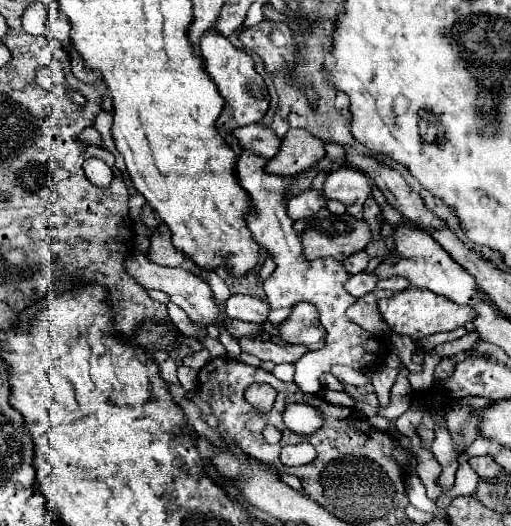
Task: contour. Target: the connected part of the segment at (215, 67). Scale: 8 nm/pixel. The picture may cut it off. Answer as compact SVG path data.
M209 29L201 37L199 53L201 53L207 75L215 83L219 95L225 99L225 107L223 107L215 127L219 131L233 131L237 127L245 127L245 125L253 125L253 123L261 121L261 117L265 115L265 111L269 107L269 93L263 83L263 77L253 67L251 55L243 49L233 47L233 43L227 37L217 35L213 29Z

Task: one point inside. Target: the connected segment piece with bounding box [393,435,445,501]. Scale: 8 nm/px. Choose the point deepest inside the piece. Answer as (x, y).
(428, 469)

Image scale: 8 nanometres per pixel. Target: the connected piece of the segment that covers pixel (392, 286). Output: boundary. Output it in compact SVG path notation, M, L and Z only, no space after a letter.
M395 275L395 277L391 277L391 279L385 279L385 281L379 281L379 283L377 283L377 289L389 289L389 291L393 291L393 293L403 291L403 289L407 289L407 287L409 287L409 279L399 277L399 275Z

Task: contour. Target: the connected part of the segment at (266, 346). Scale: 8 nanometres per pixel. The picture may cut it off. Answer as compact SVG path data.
M251 337L239 339L239 345L243 351L253 353L261 361L273 361L273 363L297 363L297 359L301 359L307 353L307 347L301 345L275 345Z

